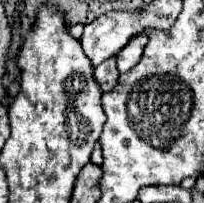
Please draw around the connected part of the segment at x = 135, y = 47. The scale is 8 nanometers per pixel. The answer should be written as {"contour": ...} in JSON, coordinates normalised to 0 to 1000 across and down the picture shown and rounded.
{"contour":[[[716,163],[706,172],[667,172],[667,192],[647,192],[647,212],[627,212],[627,232],[608,232],[608,251],[588,251],[569,271],[569,291],[578,291],[578,350],[588,360],[637,350],[686,300],[716,212],[725,212],[725,172]]]}

